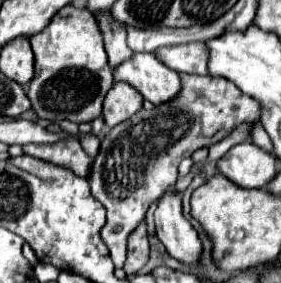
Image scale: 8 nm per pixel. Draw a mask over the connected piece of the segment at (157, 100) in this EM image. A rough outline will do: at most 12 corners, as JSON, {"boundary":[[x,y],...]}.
{"boundary":[[135,52],[113,68],[153,104],[179,92],[179,74]]}

